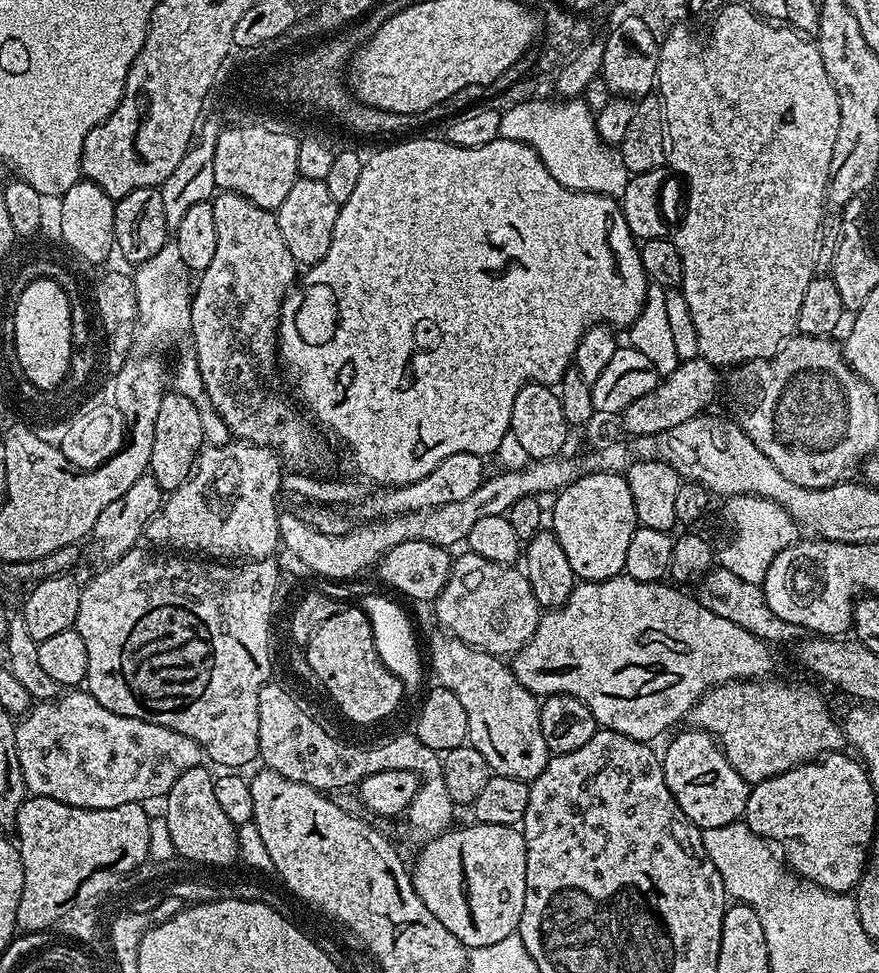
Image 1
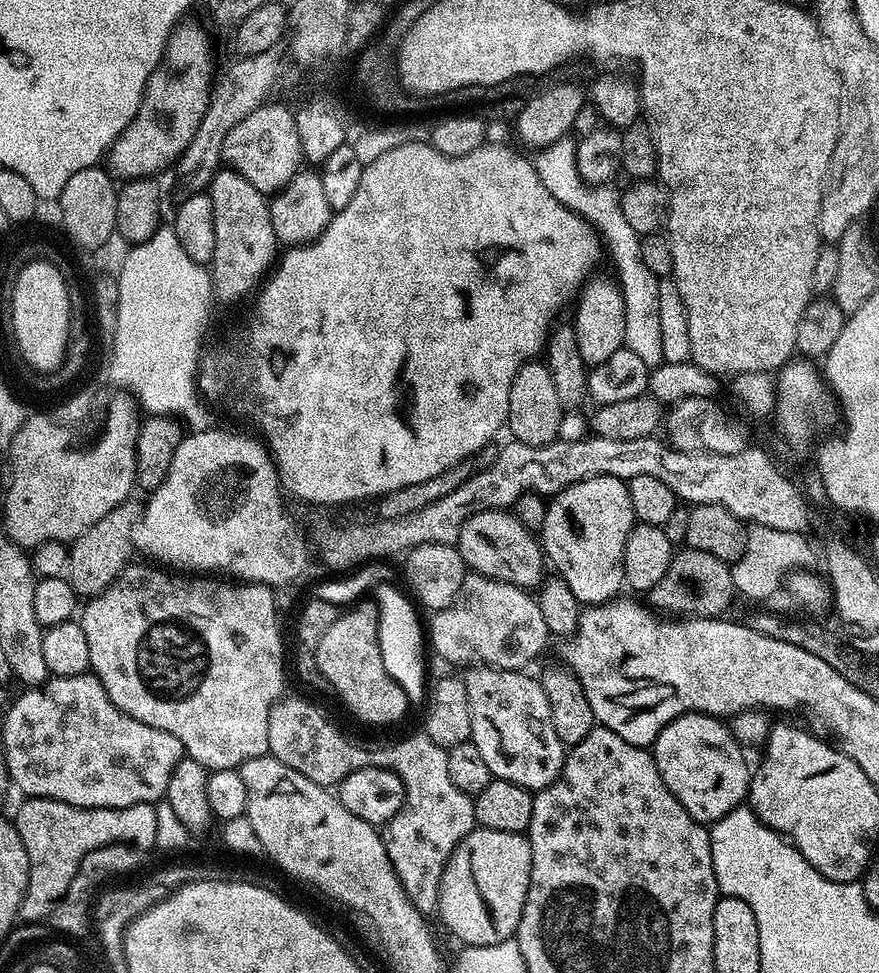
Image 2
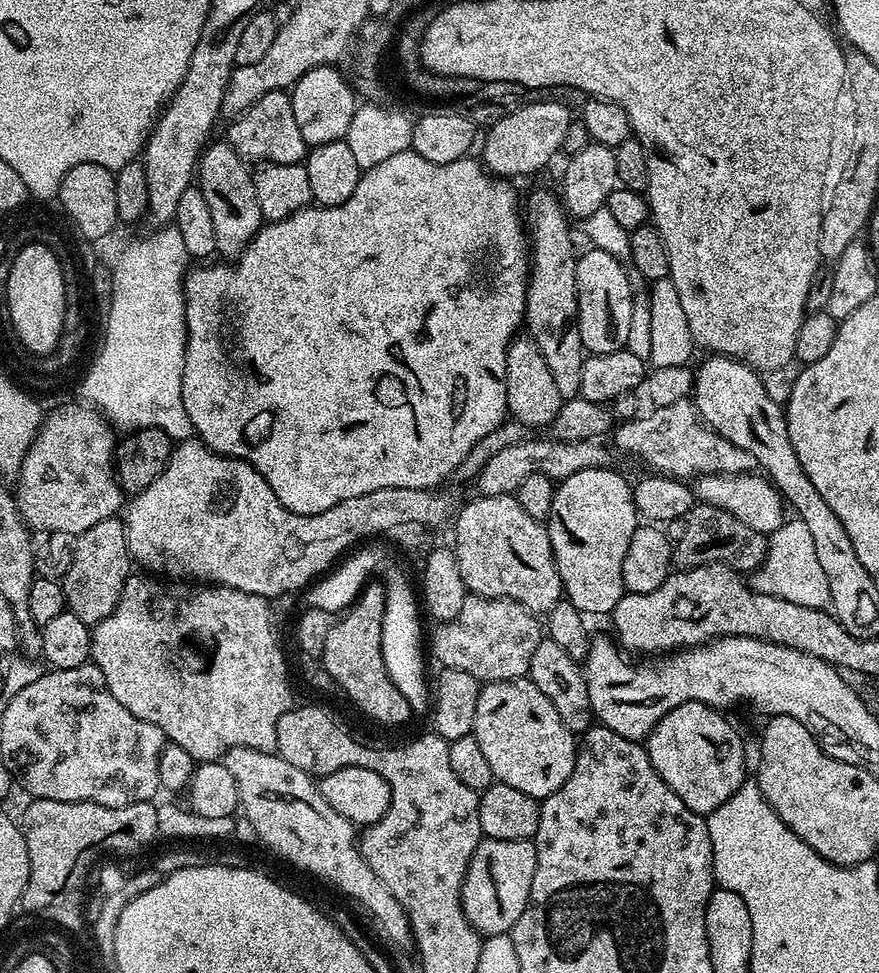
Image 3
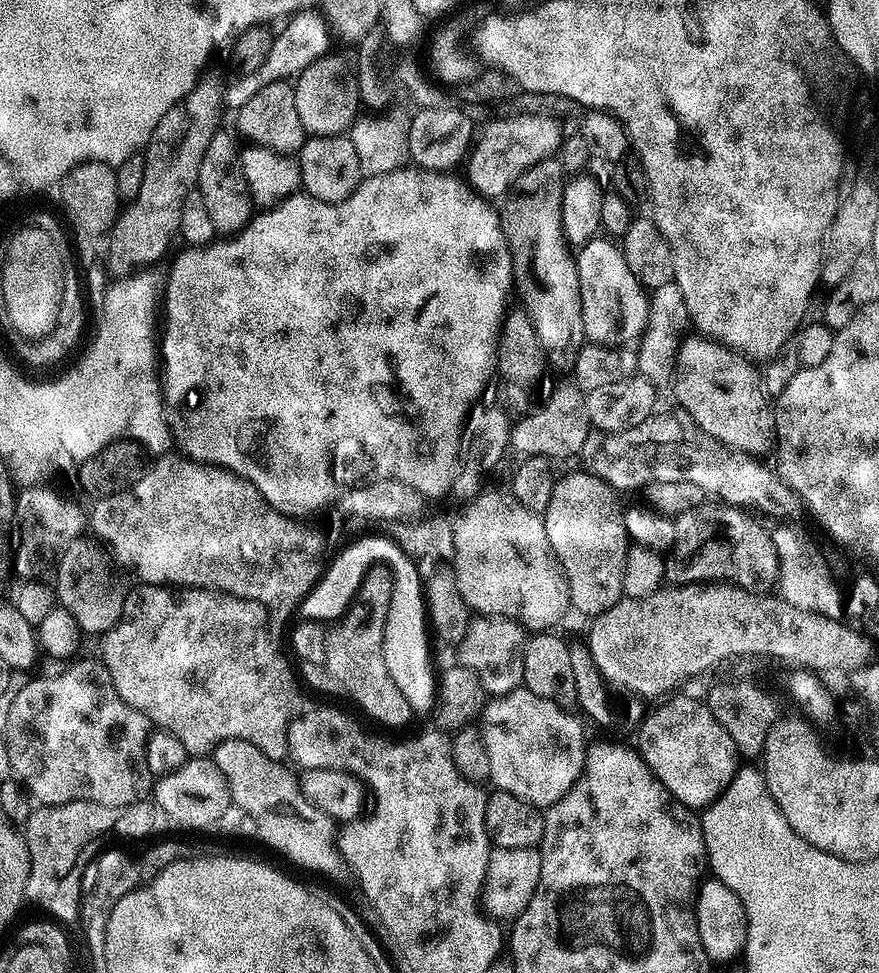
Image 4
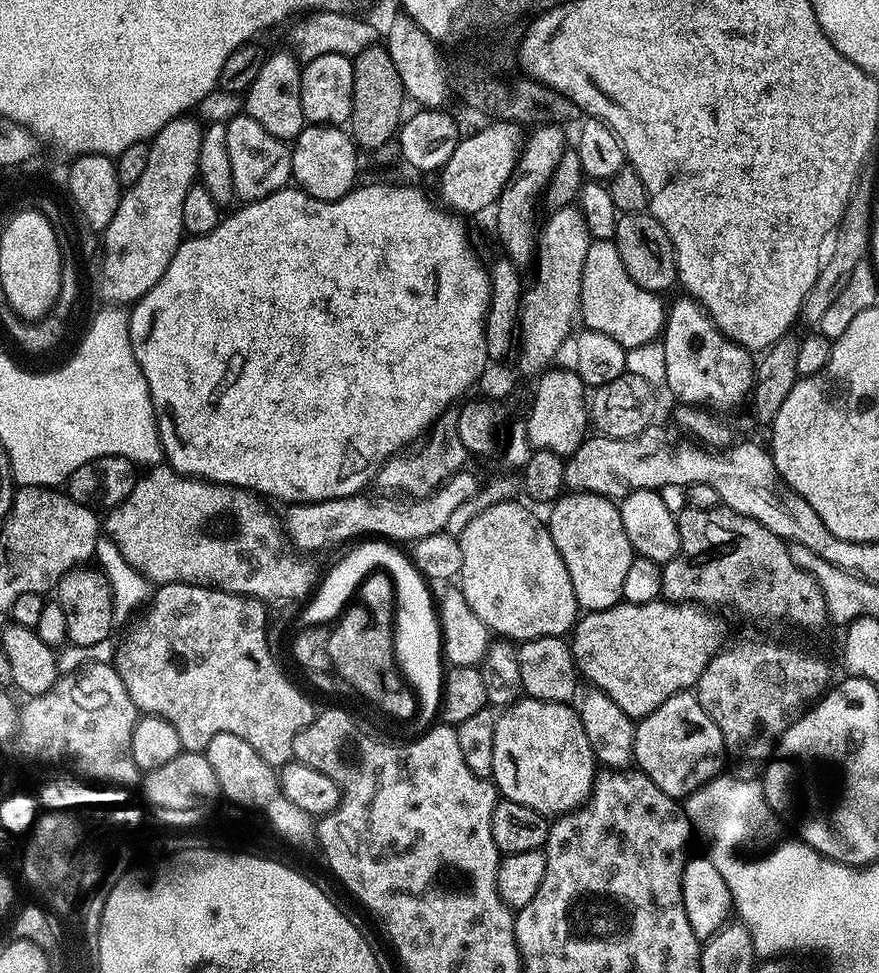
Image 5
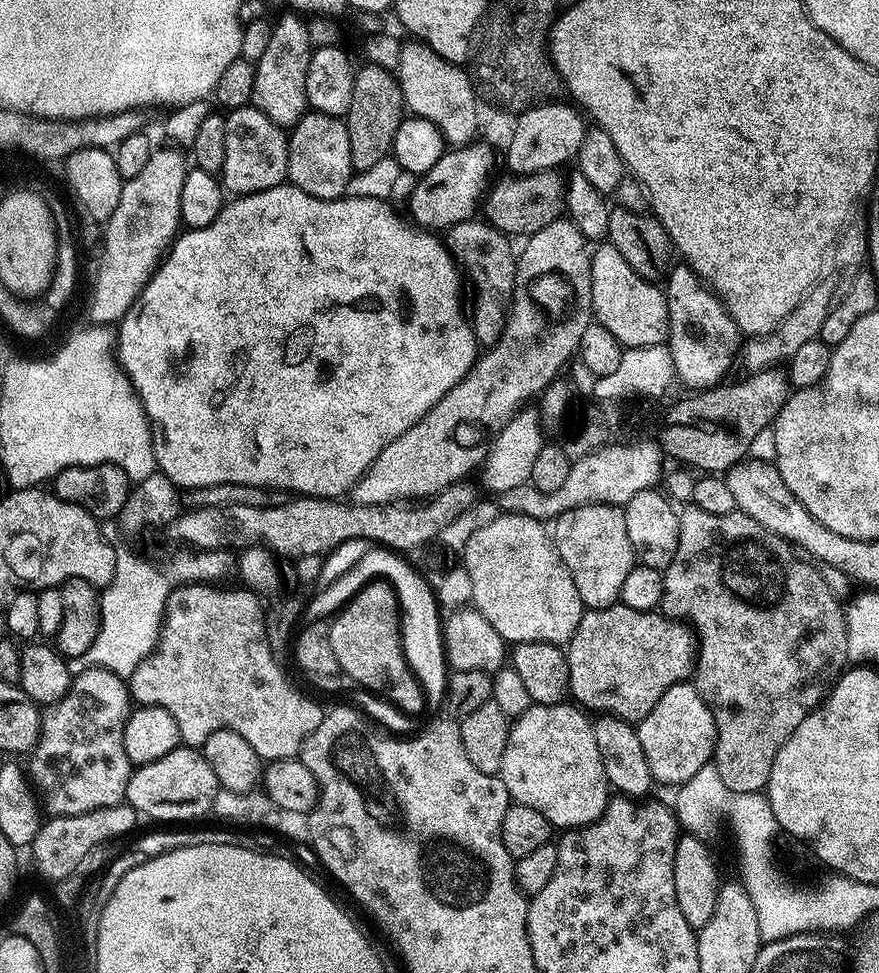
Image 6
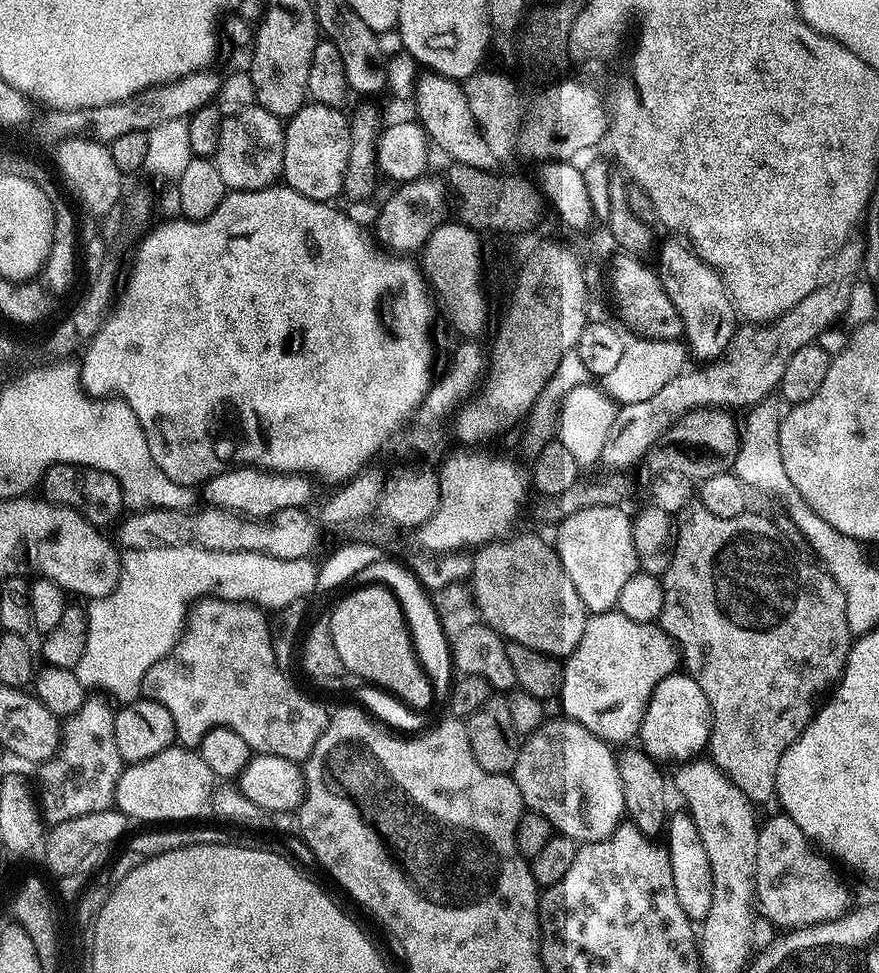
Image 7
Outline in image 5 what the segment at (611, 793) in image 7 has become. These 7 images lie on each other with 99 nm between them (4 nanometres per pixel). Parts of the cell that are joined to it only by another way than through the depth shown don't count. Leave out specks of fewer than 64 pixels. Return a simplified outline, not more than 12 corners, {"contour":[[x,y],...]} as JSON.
{"contour":[[571,703],[497,715],[490,779],[559,818],[588,803],[598,761]]}

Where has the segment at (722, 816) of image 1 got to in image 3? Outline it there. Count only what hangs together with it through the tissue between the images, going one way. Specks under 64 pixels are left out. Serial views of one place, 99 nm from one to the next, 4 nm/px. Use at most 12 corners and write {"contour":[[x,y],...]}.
{"contour":[[674,706],[646,737],[662,782],[710,814],[746,782],[723,711]]}

